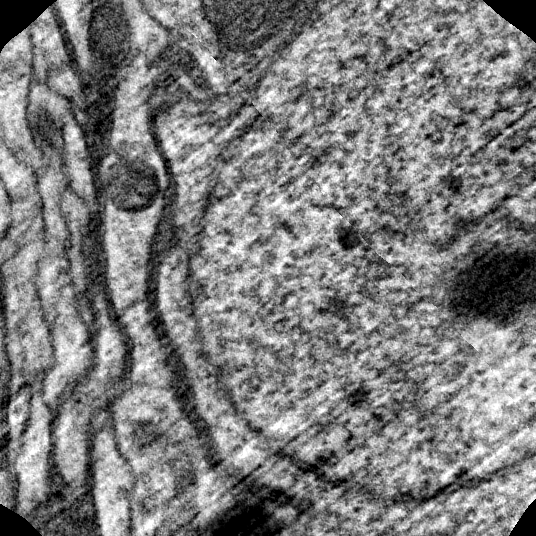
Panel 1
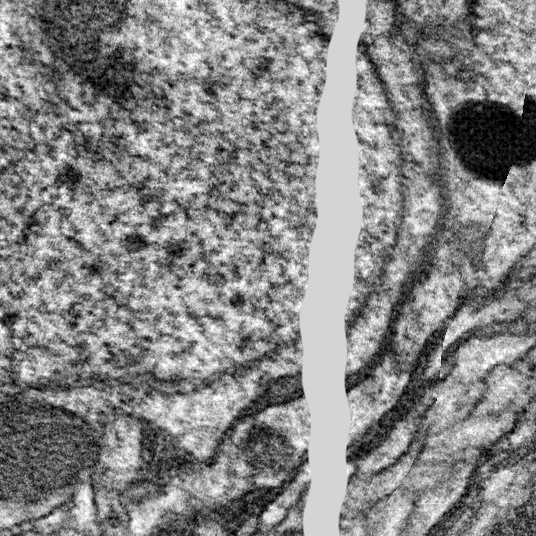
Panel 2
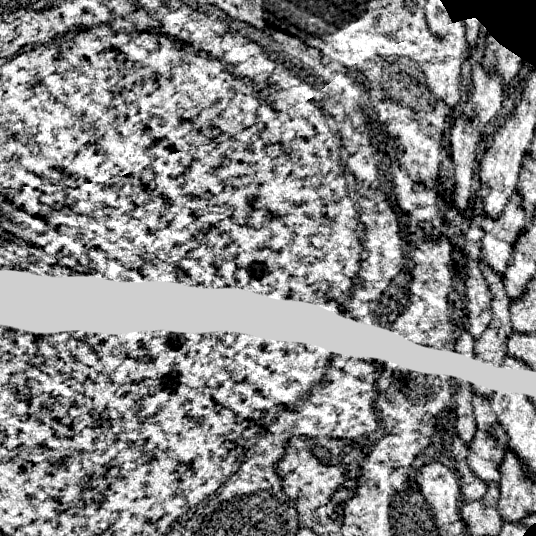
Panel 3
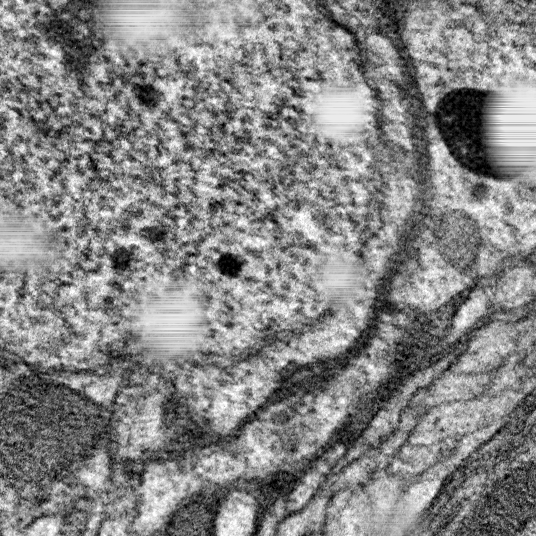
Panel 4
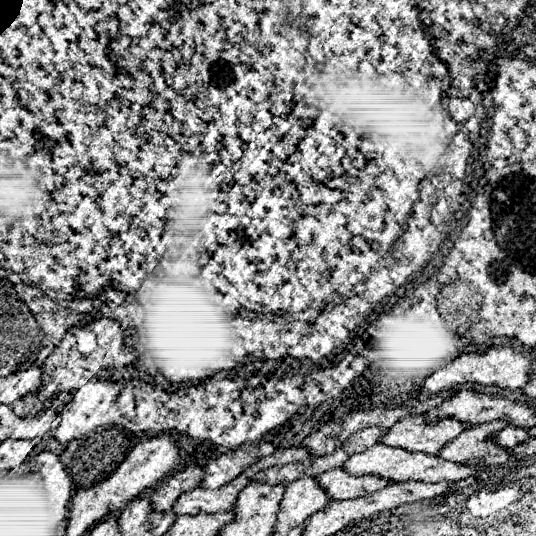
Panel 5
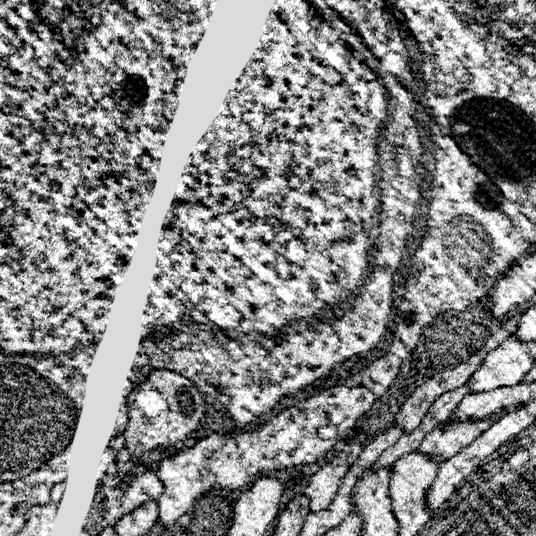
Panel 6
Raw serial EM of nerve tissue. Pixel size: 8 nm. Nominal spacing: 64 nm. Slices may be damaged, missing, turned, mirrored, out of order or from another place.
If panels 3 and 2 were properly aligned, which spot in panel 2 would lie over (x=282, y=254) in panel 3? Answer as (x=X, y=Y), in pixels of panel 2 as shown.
(x=241, y=280)

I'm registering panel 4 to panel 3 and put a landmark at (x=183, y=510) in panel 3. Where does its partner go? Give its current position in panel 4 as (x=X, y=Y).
(x=36, y=363)

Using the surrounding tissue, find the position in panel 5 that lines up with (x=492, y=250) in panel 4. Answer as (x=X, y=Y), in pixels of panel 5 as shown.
(x=488, y=332)

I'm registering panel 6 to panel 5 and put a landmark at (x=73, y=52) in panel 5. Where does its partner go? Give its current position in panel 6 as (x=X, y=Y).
(x=0, y=136)

